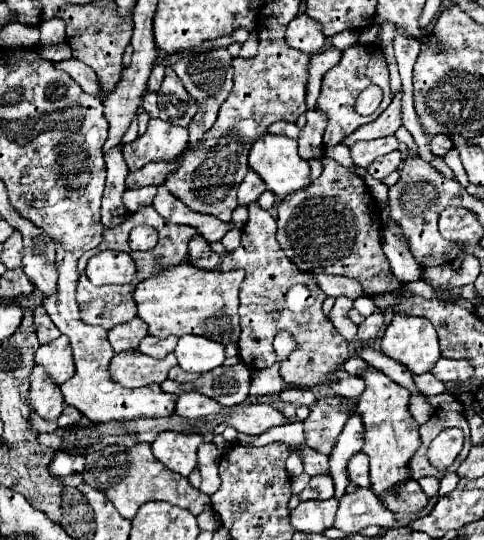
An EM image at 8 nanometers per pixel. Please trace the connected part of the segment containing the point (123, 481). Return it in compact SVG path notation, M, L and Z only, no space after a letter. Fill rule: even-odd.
M142 442L132 448L122 446L122 444L112 444L102 448L100 452L90 452L86 456L86 468L84 468L84 482L108 496L108 500L116 506L120 516L132 520L138 508L144 502L150 500L164 500L174 506L190 510L194 516L198 516L202 510L210 508L210 498L202 494L198 488L192 488L192 484L176 474L164 468L160 460L154 458L150 444Z

